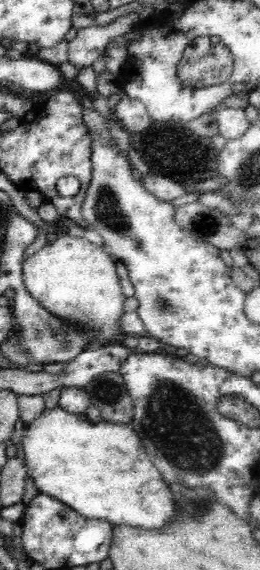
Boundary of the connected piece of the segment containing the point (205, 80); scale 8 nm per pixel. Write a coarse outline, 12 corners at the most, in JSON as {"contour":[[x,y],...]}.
{"contour":[[210,36],[183,51],[178,78],[189,87],[227,81],[234,56]]}

